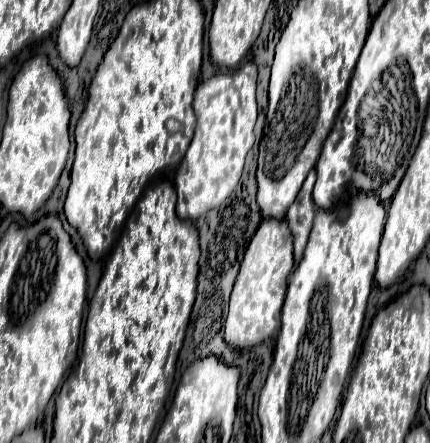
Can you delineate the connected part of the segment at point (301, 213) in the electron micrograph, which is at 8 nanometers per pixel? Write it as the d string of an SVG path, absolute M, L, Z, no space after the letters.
M314 170L308 174L308 178L302 184L302 190L298 192L294 204L288 208L286 220L290 224L292 236L294 236L294 260L300 262L304 254L304 246L308 242L310 230L312 230L312 218L316 212L316 204L312 202L312 186L314 186Z

